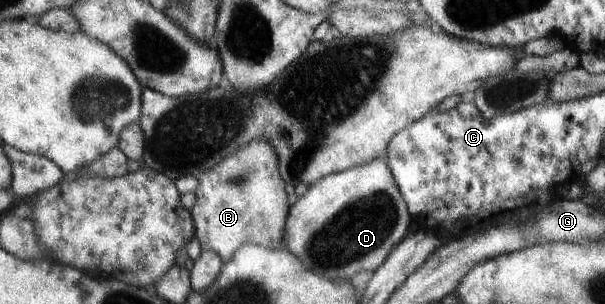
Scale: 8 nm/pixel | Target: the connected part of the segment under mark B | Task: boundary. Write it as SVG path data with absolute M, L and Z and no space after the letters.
M251 140L251 144L235 150L233 156L227 156L210 170L202 171L197 180L197 201L190 212L194 223L194 236L200 243L201 251L215 252L227 264L243 245L255 244L274 250L283 247L285 222L289 218L290 205L285 191L285 180L279 173L279 158L267 140Z

